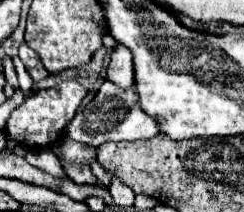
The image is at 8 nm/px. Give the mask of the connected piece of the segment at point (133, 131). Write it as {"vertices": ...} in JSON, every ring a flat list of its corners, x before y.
{"vertices":[[105,80,97,92,97,96,87,104,83,110,85,118,75,116,67,128,65,136,71,140,77,140,81,144,91,144,91,146,101,146,103,142,121,142,121,140,143,140,143,138,155,138,159,134,159,120,155,116,145,114,139,108,139,94,135,84,127,90,119,90,117,84,111,80]]}

